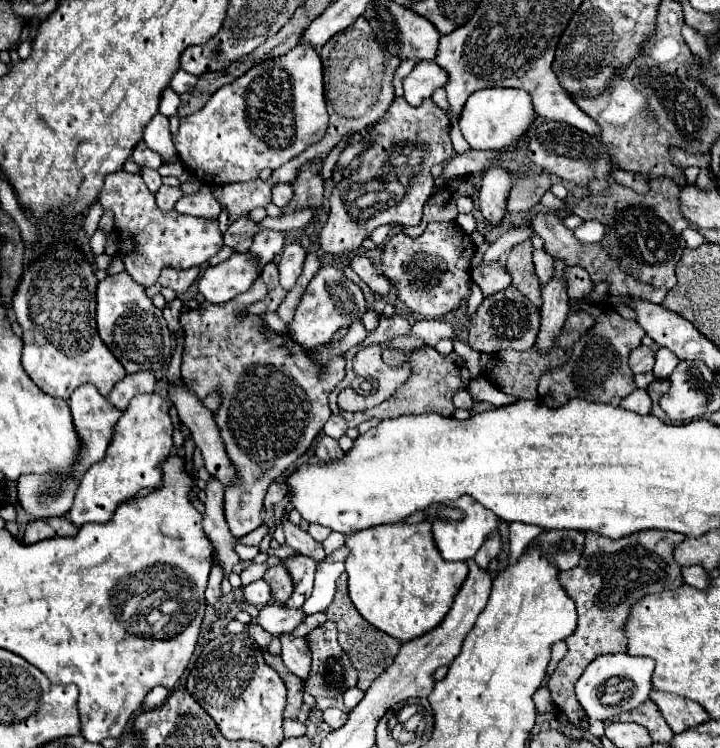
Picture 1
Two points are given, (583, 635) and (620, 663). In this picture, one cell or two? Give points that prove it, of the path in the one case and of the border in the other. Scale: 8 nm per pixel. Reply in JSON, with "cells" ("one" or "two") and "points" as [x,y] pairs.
{"cells":"two","points":[[589,719],[575,691],[578,678],[580,678],[586,666],[596,656],[627,652]]}

